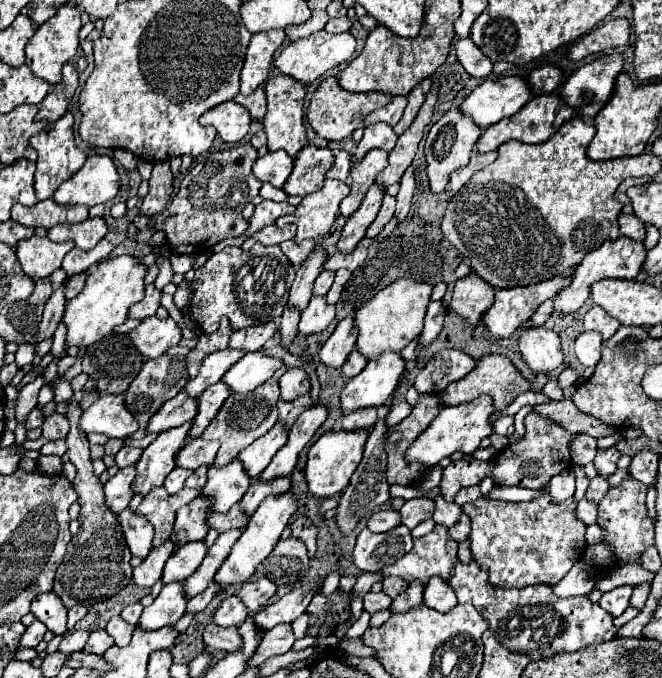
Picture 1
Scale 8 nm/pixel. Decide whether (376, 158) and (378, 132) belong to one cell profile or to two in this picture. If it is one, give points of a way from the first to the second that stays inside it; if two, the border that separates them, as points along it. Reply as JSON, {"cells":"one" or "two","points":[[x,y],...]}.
{"cells":"two","points":[[353,161],[360,161],[371,149],[379,148],[384,149],[388,152]]}

